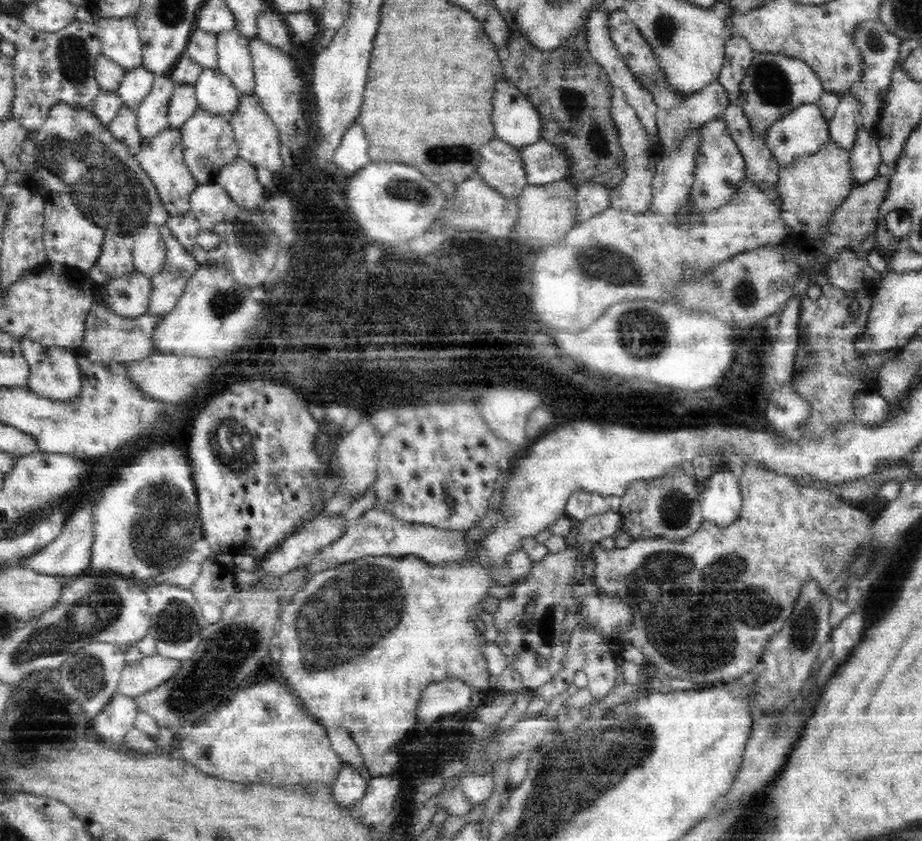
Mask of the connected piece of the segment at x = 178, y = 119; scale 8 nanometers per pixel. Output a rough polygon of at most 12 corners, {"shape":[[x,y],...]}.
{"shape":[[173,83],[164,108],[178,129],[194,112],[194,85]]}

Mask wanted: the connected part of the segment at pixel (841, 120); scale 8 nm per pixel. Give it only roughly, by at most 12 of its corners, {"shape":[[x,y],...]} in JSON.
{"shape":[[844,93],[828,124],[828,142],[852,150],[858,105]]}

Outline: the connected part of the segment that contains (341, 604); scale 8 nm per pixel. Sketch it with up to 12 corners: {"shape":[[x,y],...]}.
{"shape":[[363,556],[281,608],[280,683],[374,778],[489,687],[477,568]]}

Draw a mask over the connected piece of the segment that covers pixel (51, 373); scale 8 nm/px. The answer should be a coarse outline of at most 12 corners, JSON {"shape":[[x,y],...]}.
{"shape":[[14,336],[27,388],[56,400],[81,388],[75,352]]}

